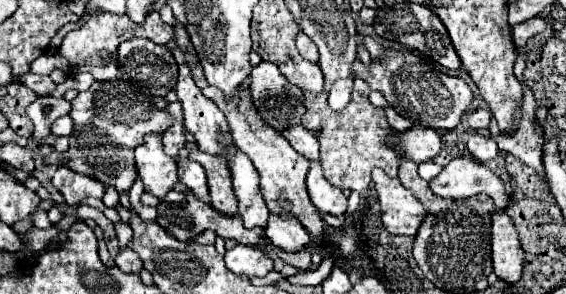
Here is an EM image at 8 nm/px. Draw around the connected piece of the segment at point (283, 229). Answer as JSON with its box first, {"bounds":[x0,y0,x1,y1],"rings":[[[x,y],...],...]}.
{"bounds":[264,198,310,252],"rings":[[[280,198],[278,204],[282,206],[282,212],[270,214],[264,234],[270,238],[270,242],[274,246],[278,246],[286,252],[296,252],[310,242],[310,234],[306,232],[306,228],[302,228],[298,218],[294,214],[290,214],[290,210],[288,210],[290,200]]]}

